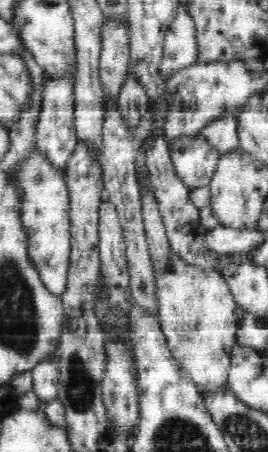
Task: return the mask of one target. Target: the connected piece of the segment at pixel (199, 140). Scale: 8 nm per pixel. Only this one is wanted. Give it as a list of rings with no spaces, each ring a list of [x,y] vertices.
[[[202,132],[194,138],[182,135],[170,148],[172,164],[184,186],[193,189],[206,187],[214,177],[220,155],[210,146]]]

